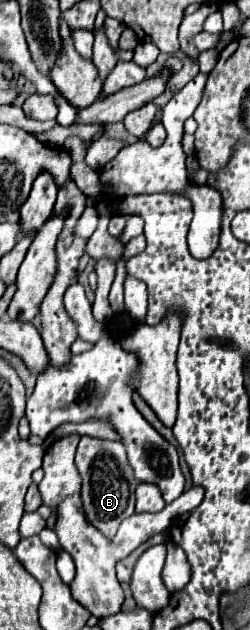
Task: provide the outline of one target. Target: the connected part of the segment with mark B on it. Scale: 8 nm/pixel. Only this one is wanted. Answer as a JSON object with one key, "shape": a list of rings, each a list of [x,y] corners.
{"shape":[[[83,435],[75,455],[75,467],[83,479],[81,483],[81,499],[83,509],[93,527],[97,527],[107,539],[113,539],[117,533],[119,523],[129,517],[135,509],[135,485],[137,479],[133,477],[131,465],[125,457],[125,447],[121,441],[109,439],[95,439]]]}

